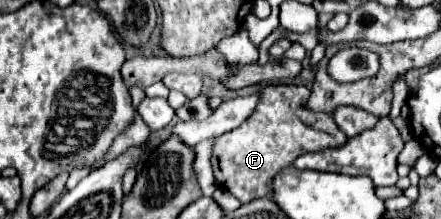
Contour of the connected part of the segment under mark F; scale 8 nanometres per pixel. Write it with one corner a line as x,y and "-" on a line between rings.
300,83
268,85
262,91
260,103
252,117
244,121
238,129
232,129
230,133
218,137
212,151
214,179
232,195
236,195
242,203
270,197
274,177
282,169
292,165
294,159
302,153
322,151
330,147
334,149
346,143
348,137
338,129
330,115
306,109
308,97
308,87

